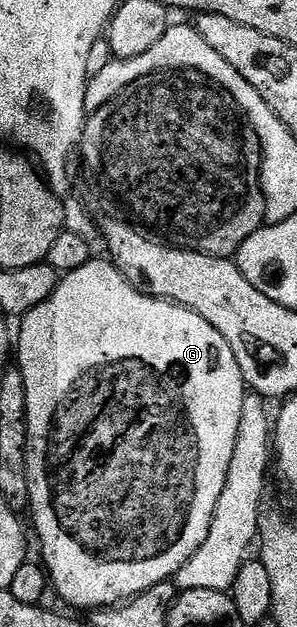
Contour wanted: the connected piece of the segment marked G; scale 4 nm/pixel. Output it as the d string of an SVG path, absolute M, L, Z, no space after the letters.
M91 259L84 266L78 267L72 272L65 272L60 279L60 286L54 291L54 295L46 303L34 307L34 311L24 314L20 325L20 361L18 367L22 371L22 379L26 383L26 411L28 412L28 474L30 475L30 514L36 524L36 533L40 536L40 549L44 552L42 564L48 574L51 588L68 605L76 609L107 609L119 606L125 601L132 600L139 593L145 593L150 587L158 583L175 578L175 575L186 562L190 560L206 543L206 535L210 535L210 523L214 519L214 507L218 507L218 499L222 496L222 487L226 487L226 471L230 471L230 458L234 456L234 443L238 439L238 423L242 423L242 403L246 396L244 376L234 359L234 351L230 343L210 323L202 319L202 315L189 311L186 307L176 304L174 301L162 301L158 297L149 297L135 289L111 260L97 261Z

